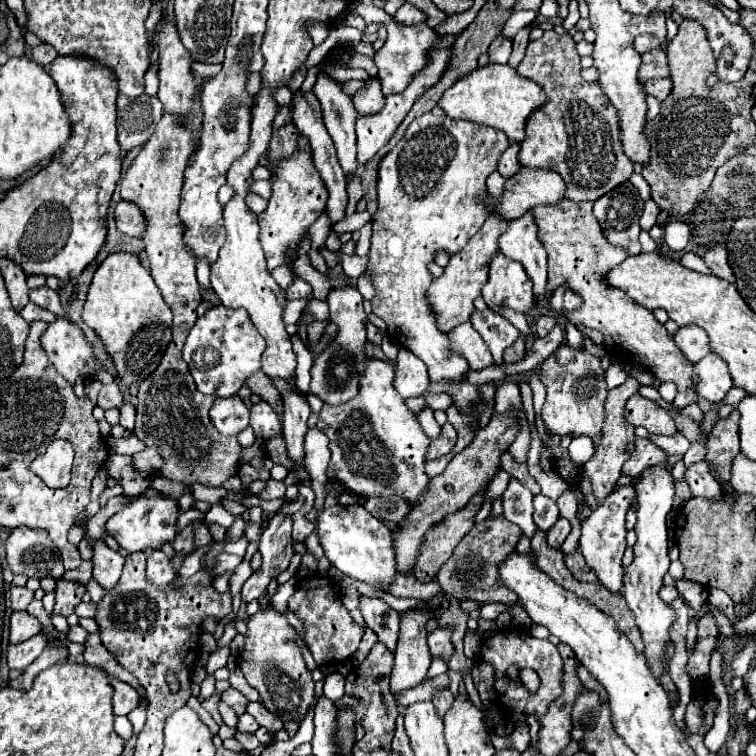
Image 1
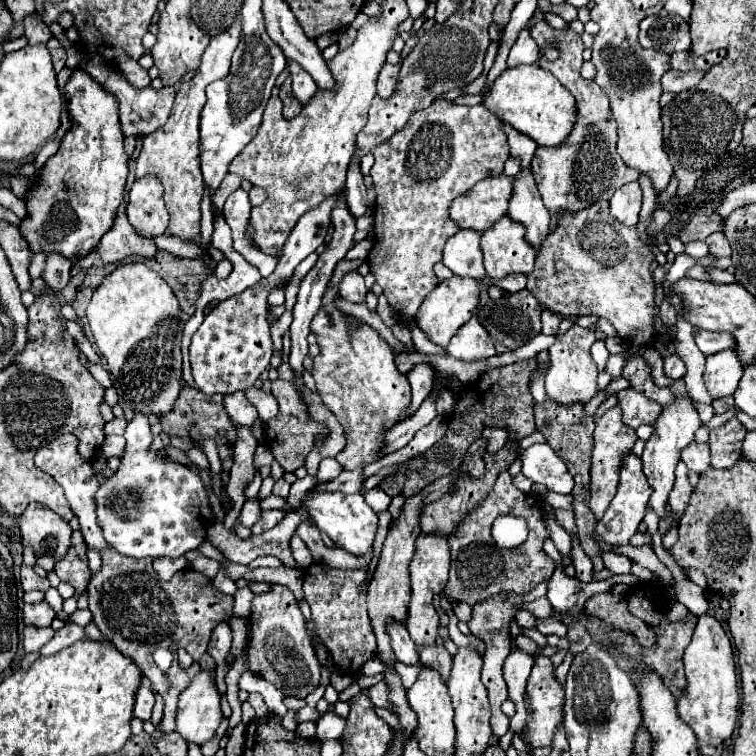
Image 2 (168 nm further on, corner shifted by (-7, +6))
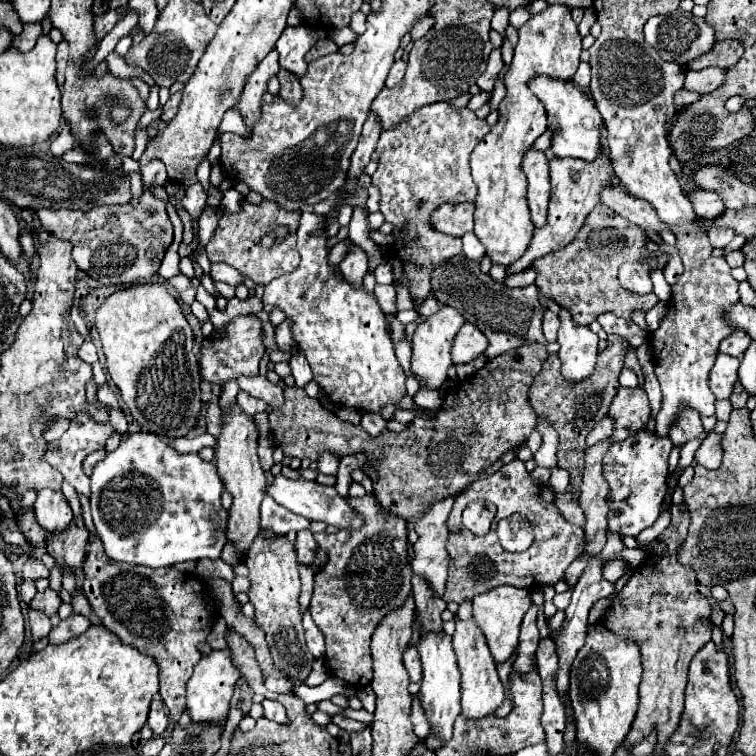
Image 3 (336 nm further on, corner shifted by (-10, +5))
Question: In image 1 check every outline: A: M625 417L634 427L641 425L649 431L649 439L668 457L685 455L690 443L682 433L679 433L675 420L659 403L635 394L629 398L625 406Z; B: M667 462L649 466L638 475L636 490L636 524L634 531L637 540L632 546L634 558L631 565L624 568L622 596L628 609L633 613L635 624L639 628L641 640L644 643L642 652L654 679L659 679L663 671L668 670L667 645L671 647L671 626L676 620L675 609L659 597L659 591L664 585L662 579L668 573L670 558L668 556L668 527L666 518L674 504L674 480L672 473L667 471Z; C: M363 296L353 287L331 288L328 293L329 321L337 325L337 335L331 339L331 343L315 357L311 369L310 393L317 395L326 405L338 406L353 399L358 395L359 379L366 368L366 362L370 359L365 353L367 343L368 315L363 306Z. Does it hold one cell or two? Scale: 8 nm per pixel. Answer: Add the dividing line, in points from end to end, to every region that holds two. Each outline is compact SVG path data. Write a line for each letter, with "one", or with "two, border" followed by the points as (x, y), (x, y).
A: two, border (678, 431), (671, 435), (649, 433)
B: one
C: one

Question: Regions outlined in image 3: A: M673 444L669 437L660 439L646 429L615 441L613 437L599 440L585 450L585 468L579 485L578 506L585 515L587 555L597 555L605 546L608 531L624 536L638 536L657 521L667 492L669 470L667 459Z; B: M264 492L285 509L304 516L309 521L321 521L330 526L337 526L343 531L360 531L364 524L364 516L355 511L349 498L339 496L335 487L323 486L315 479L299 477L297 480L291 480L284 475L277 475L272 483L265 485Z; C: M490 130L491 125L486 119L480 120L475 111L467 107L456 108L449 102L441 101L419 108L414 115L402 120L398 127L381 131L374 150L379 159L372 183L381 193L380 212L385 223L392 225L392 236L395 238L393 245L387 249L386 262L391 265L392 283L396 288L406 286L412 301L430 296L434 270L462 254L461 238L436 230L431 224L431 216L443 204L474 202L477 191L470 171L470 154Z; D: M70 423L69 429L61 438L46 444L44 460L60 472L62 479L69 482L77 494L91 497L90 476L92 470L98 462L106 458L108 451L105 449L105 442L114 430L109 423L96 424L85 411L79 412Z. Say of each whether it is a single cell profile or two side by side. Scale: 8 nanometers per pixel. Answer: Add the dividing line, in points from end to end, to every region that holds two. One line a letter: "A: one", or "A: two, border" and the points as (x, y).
A: two, border (616, 441), (602, 457), (603, 474), (608, 484), (608, 530)
B: one
C: one
D: two, border (104, 448), (96, 449), (82, 462), (82, 470), (89, 477)

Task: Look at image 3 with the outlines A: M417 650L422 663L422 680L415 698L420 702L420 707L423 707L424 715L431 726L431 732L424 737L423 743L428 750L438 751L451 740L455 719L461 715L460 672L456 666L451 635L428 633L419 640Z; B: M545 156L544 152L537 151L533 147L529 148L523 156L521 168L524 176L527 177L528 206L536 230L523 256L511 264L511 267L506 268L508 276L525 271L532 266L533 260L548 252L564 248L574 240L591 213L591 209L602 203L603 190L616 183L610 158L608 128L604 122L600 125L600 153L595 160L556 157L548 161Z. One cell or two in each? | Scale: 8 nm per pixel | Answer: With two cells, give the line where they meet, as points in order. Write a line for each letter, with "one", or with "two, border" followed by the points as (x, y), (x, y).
A: one
B: two, border (548, 161), (547, 170), (549, 172), (550, 188), (546, 222), (536, 229)

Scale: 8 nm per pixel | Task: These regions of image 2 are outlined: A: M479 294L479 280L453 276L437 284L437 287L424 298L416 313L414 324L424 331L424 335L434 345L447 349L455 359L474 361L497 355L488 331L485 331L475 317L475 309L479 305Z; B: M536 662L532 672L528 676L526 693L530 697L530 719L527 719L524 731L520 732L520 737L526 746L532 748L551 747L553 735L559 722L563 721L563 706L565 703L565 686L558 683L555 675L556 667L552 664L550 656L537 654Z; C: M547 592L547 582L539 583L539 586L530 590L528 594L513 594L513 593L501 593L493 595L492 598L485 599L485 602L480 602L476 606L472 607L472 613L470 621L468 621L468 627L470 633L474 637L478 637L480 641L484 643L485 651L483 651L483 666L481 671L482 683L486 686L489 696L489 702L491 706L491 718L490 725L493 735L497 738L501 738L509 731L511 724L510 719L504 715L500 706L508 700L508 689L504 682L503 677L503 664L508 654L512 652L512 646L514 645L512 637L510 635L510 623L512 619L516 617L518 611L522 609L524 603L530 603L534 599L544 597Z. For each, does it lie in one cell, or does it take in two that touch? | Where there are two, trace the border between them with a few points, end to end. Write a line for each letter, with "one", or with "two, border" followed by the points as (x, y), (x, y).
A: two, border (474, 316), (451, 337), (448, 349)
B: one
C: one

